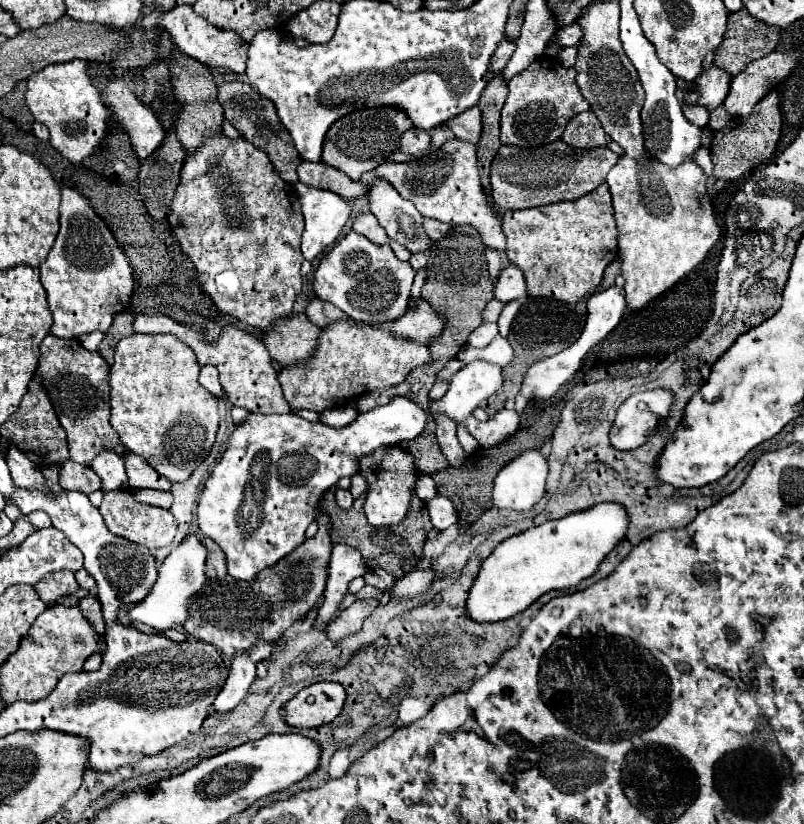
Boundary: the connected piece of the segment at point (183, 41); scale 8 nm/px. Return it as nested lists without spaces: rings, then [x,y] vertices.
[[[178,6],[174,10],[166,10],[166,14],[160,16],[160,26],[170,34],[172,42],[188,56],[198,58],[202,64],[212,68],[228,68],[236,74],[244,74],[246,70],[246,50],[248,44],[242,40],[240,34],[234,34],[230,30],[220,30],[206,22],[204,18],[196,16],[192,6]]]

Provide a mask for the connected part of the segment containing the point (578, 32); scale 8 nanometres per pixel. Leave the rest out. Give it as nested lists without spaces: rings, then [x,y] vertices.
[[[574,22],[572,26],[566,26],[566,28],[558,30],[558,32],[556,32],[556,38],[558,38],[558,42],[564,44],[564,46],[578,46],[578,44],[582,42],[582,38],[584,38],[582,26],[580,26],[578,22]]]

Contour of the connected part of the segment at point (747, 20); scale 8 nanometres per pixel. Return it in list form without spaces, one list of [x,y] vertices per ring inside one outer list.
[[[746,8],[732,12],[728,16],[728,30],[722,46],[714,52],[714,66],[728,70],[730,76],[736,76],[746,68],[748,62],[754,62],[770,54],[780,40],[780,28],[758,22],[748,14]]]

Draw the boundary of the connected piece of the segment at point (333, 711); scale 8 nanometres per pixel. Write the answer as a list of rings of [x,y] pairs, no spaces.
[[[316,682],[300,690],[284,708],[286,722],[296,728],[316,728],[332,722],[344,708],[346,690],[338,682]]]

